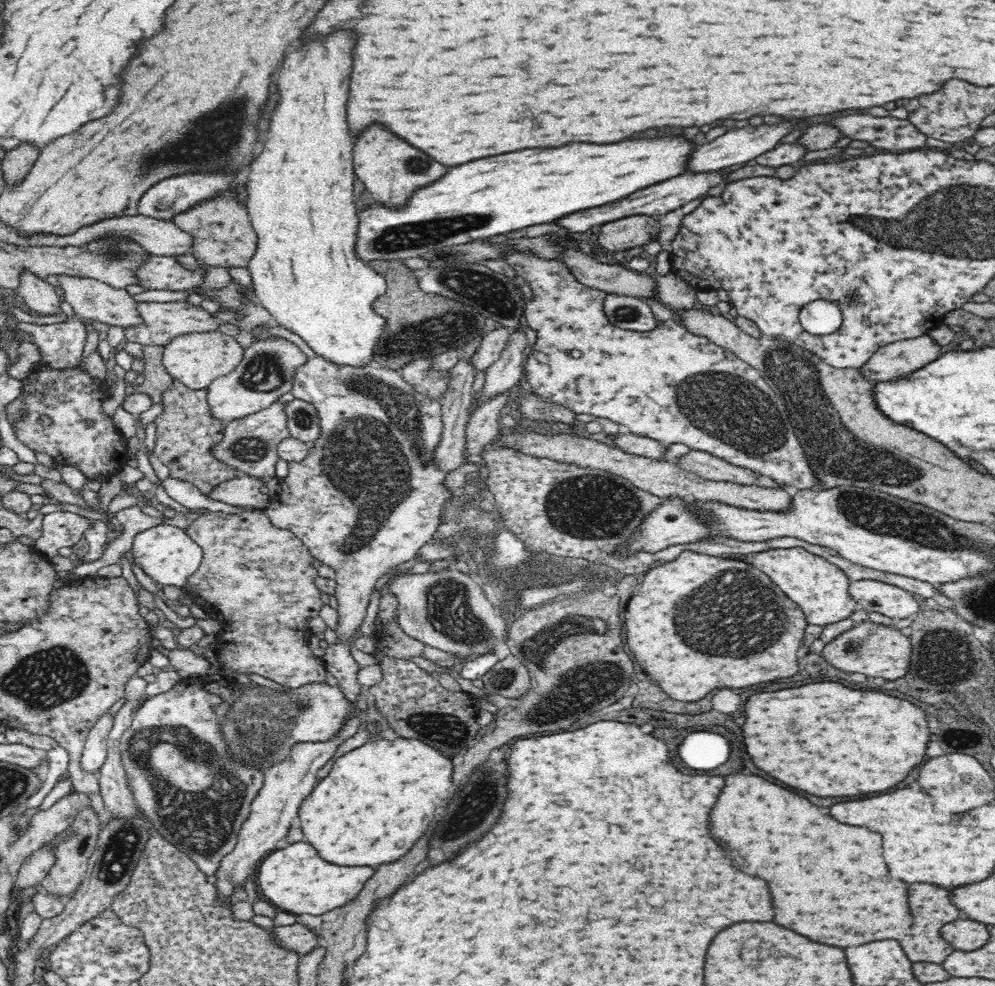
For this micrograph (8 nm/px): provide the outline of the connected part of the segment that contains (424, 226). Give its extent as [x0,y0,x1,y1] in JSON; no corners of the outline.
[356,136,692,261]

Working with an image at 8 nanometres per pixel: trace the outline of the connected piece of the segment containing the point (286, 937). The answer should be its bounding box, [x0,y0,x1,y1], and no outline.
[271,922,320,955]

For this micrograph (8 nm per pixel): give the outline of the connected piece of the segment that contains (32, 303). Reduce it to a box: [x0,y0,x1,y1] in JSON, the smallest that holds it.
[15,271,62,315]

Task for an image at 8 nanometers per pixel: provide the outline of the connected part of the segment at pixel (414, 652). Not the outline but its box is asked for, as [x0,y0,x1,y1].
[375,619,425,660]

